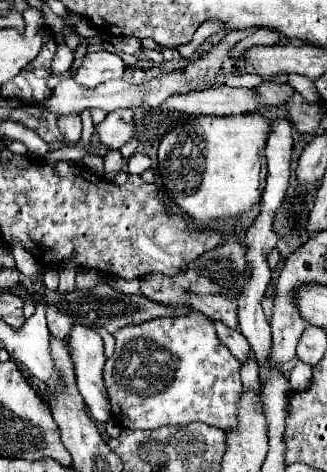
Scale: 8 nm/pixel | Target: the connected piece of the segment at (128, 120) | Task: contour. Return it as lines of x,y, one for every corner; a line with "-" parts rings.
129,108
109,112
107,118
95,126
95,132
101,140
101,144
109,148
121,148
127,140
131,140
135,126
133,126
133,112

